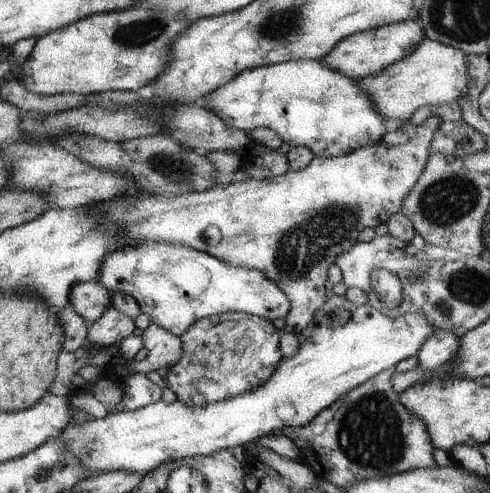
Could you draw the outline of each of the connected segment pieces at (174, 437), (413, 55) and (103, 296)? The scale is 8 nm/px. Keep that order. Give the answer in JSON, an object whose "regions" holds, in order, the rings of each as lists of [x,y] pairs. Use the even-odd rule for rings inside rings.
{"regions":[[[[329,294],[320,310],[315,312],[310,324],[299,334],[299,349],[290,357],[282,357],[274,374],[258,388],[249,393],[237,394],[223,401],[191,407],[184,401],[165,402],[163,399],[148,406],[133,410],[108,413],[105,418],[92,419],[83,425],[68,424],[62,436],[75,457],[83,464],[88,474],[124,471],[147,473],[167,460],[182,457],[214,454],[214,451],[235,446],[256,444],[261,436],[279,434],[282,429],[308,425],[321,411],[341,400],[343,396],[365,380],[375,377],[381,370],[394,366],[398,361],[414,356],[423,342],[436,331],[422,313],[406,313],[396,318],[382,314],[368,303],[357,306],[345,295]],[[340,309],[351,312],[345,325],[333,326],[333,314]]],[[[429,38],[422,39],[414,50],[376,74],[360,78],[356,84],[375,104],[384,119],[408,121],[420,106],[441,105],[460,100],[467,91],[466,55],[458,49],[443,45]]],[[[97,280],[74,285],[69,297],[72,308],[85,321],[92,323],[111,305],[111,292]]]]}

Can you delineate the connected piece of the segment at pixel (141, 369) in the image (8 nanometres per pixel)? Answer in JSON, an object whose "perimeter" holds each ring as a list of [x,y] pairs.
{"perimeter":[[[151,324],[143,330],[143,346],[148,350],[146,358],[141,361],[134,360],[128,364],[128,374],[146,373],[150,371],[164,372],[171,365],[177,363],[182,356],[182,341],[171,332],[164,330],[161,326]]]}

